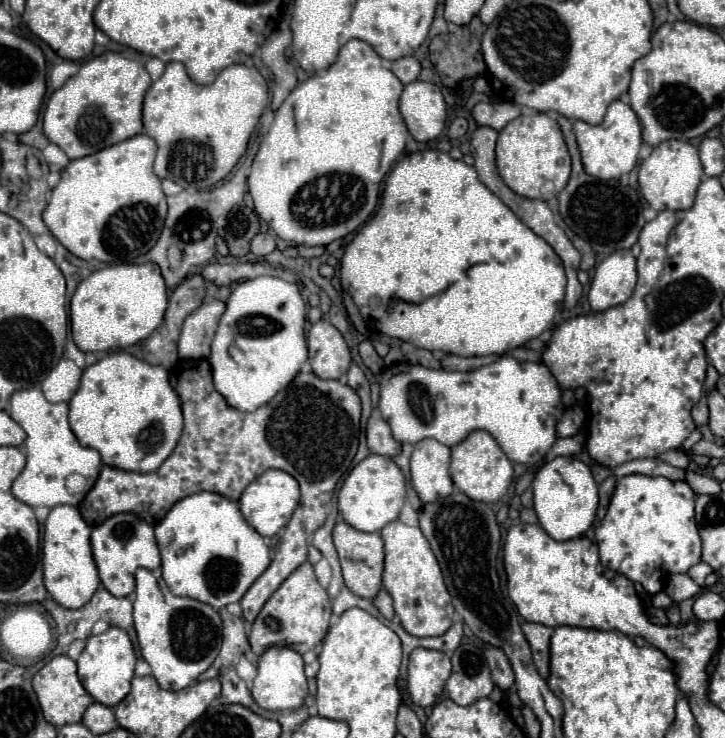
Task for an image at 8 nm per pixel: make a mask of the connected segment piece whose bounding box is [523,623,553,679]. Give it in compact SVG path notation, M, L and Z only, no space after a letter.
M523 623L523 633L531 645L533 661L543 679L549 677L549 639L553 629L539 623Z

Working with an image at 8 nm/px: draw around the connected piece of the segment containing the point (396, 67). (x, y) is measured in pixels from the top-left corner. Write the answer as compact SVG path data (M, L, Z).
M401 57L397 61L393 61L391 65L391 71L399 77L401 83L409 83L409 81L415 81L419 77L419 71L421 71L421 63L415 59L415 57Z

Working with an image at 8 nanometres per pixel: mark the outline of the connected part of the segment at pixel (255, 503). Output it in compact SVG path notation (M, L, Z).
M269 469L261 477L257 477L241 495L239 507L243 517L251 527L255 527L263 537L273 537L277 535L291 519L295 507L299 505L299 485L295 477L291 477L285 471L279 469Z

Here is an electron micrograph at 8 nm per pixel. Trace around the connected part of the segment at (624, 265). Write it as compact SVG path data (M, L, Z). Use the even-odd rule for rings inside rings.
M621 249L605 257L593 275L589 289L589 305L595 313L625 303L635 289L637 267L631 249Z

